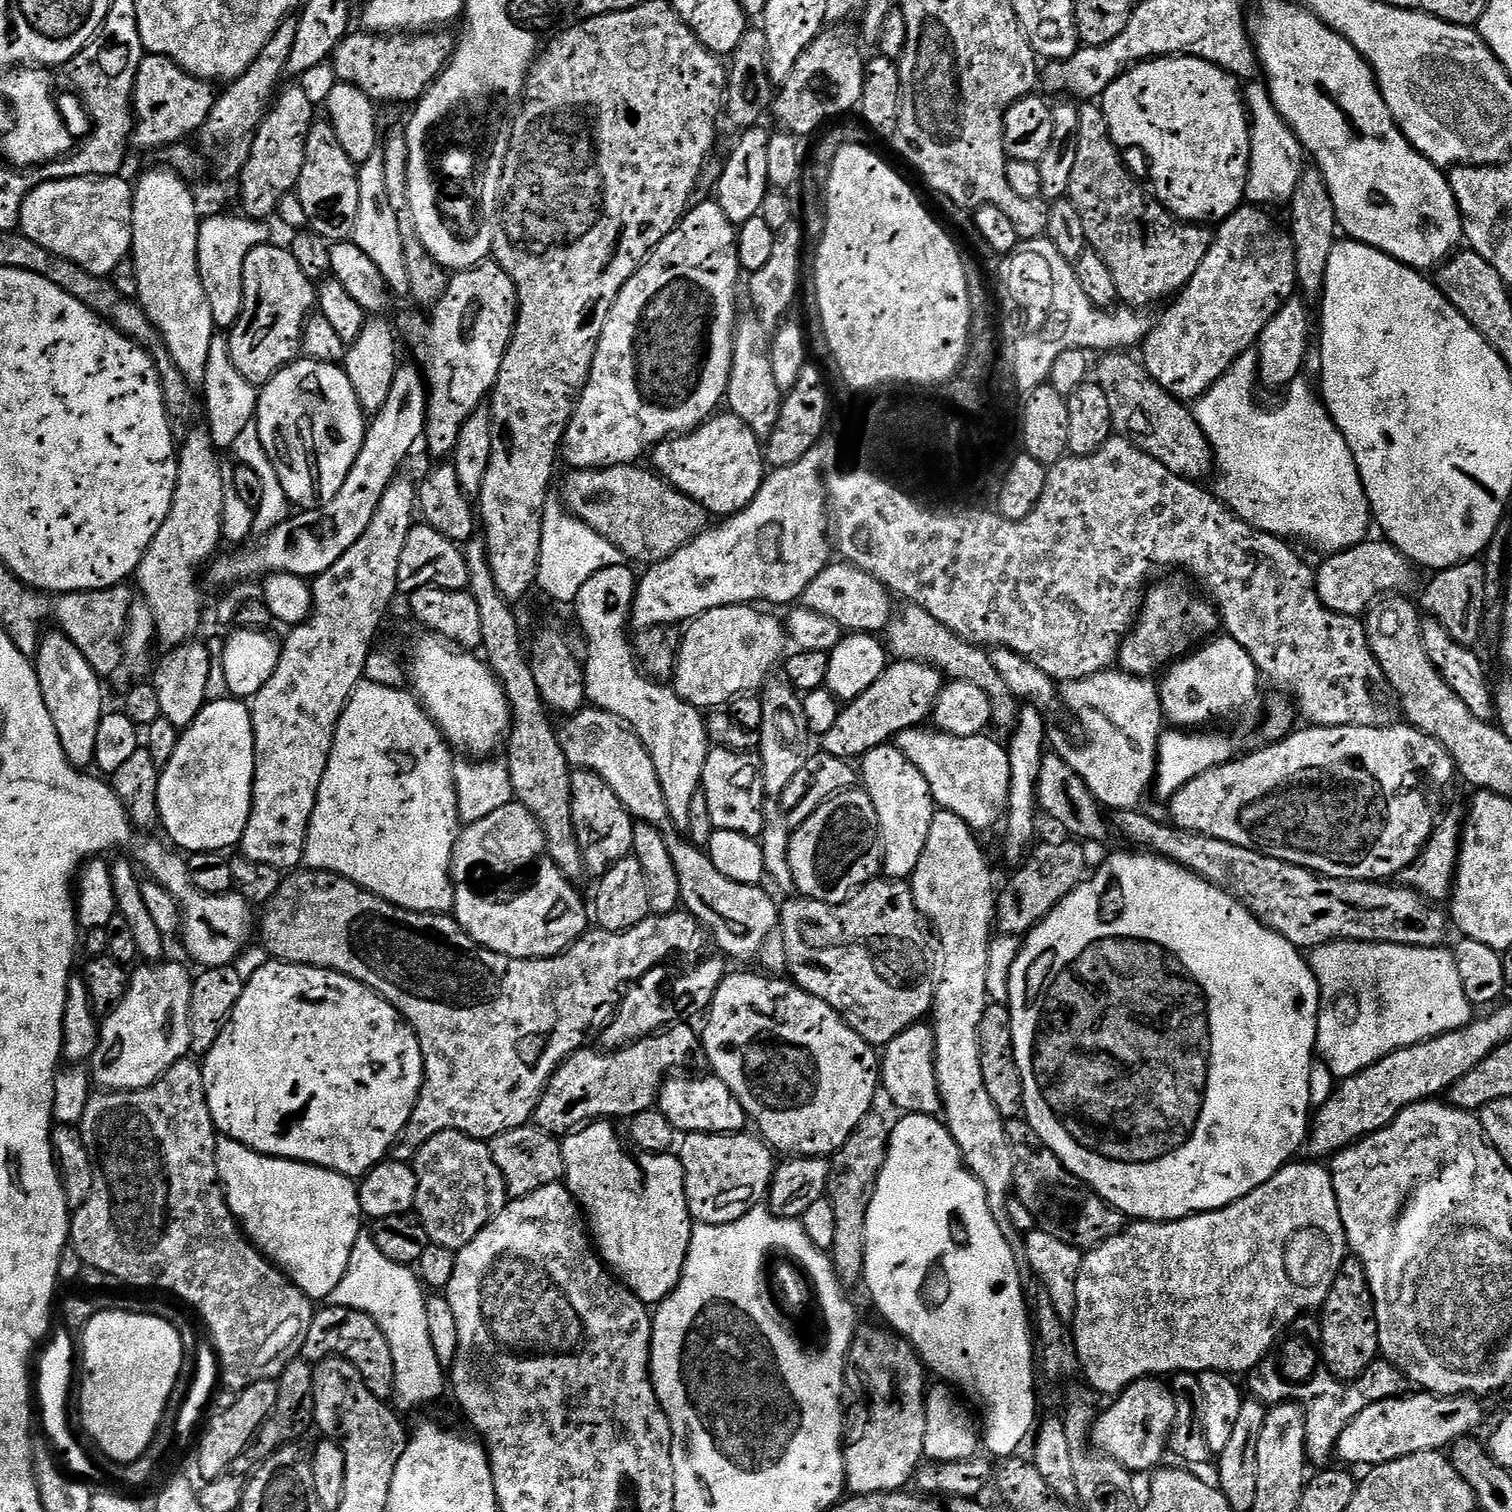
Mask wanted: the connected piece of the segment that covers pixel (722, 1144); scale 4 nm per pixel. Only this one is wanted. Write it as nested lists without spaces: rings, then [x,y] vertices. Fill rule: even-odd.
[[[693,1132],[683,1137],[678,1155],[684,1171],[688,1212],[696,1224],[729,1224],[767,1197],[774,1171],[773,1149],[759,1135]]]

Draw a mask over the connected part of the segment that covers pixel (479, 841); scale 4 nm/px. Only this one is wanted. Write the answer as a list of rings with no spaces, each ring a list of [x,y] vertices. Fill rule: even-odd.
[[[518,802],[502,806],[502,810],[494,810],[482,822],[467,825],[456,837],[454,854],[452,855],[452,879],[464,882],[475,868],[489,868],[492,872],[516,872],[519,868],[535,865],[545,855],[544,831],[542,826]]]

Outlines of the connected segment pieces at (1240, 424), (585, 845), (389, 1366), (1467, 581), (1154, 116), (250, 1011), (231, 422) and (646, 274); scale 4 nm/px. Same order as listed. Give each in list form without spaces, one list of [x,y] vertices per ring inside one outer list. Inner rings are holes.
[[[1249,350],[1241,354],[1229,370],[1212,388],[1194,401],[1194,415],[1198,426],[1206,434],[1212,447],[1214,468],[1220,477],[1214,494],[1240,520],[1272,536],[1305,540],[1320,554],[1345,552],[1355,544],[1369,539],[1368,524],[1373,523],[1368,499],[1346,438],[1328,415],[1317,389],[1297,378],[1283,393],[1284,401],[1277,408],[1259,408],[1252,404],[1252,395],[1258,389],[1258,356]]]
[[[577,768],[572,773],[572,817],[578,850],[582,852],[584,871],[589,877],[604,876],[614,862],[622,862],[622,858],[632,855],[637,821],[633,820],[626,806],[622,806],[618,794],[610,790],[610,785],[585,768]]]
[[[324,1306],[321,1310],[313,1311],[310,1330],[306,1330],[306,1338],[302,1345],[303,1359],[315,1366],[321,1360],[329,1356],[341,1356],[346,1362],[350,1362],[362,1374],[366,1386],[385,1402],[392,1399],[392,1387],[394,1386],[394,1354],[390,1354],[390,1342],[386,1342],[386,1334],[370,1318],[370,1314],[362,1314],[358,1310]]]
[[[1479,559],[1467,560],[1461,564],[1455,564],[1449,568],[1442,568],[1431,573],[1432,581],[1424,588],[1418,604],[1429,617],[1441,620],[1450,630],[1450,634],[1459,644],[1476,646],[1480,640],[1480,635],[1484,632],[1484,607],[1488,604],[1488,575],[1484,569],[1483,563]]]
[[[1161,56],[1123,72],[1105,90],[1102,107],[1116,147],[1141,148],[1148,155],[1152,167],[1151,191],[1177,220],[1201,226],[1207,225],[1207,220],[1223,222],[1245,203],[1252,134],[1242,84],[1237,77],[1200,56]]]
[[[269,959],[251,977],[247,977],[242,998],[232,1011],[232,1017],[225,1024],[218,1042],[203,1057],[206,1102],[210,1106],[212,1121],[221,1137],[245,1144],[263,1156],[279,1156],[282,1160],[299,1160],[301,1164],[316,1164],[329,1168],[340,1176],[362,1178],[376,1167],[392,1151],[392,1145],[399,1141],[402,1130],[418,1102],[420,1087],[424,1081],[424,1059],[416,1031],[401,1016],[390,1001],[379,996],[372,988],[359,984],[354,978],[331,972],[328,968],[311,968],[305,964],[284,964],[281,960]]]
[[[217,334],[210,342],[210,358],[206,358],[206,378],[202,391],[202,412],[208,415],[206,430],[213,444],[231,446],[243,428],[255,421],[258,388],[238,374],[238,366],[234,366],[234,358],[230,358],[227,335]]]
[[[714,202],[708,204],[697,203],[695,207],[684,213],[683,220],[654,251],[648,255],[648,259],[640,265],[640,268],[622,286],[610,314],[606,318],[606,326],[602,326],[600,341],[596,343],[596,353],[592,369],[584,387],[579,389],[575,408],[572,409],[572,417],[568,423],[568,429],[564,435],[562,445],[562,460],[569,465],[569,469],[577,468],[613,468],[619,464],[636,464],[639,456],[651,453],[656,445],[664,443],[669,438],[679,437],[700,427],[721,407],[728,390],[730,378],[730,366],[732,365],[732,338],[735,331],[738,311],[736,312],[736,283],[742,280],[742,269],[738,258],[738,246],[736,245],[737,225],[729,222],[726,214]]]

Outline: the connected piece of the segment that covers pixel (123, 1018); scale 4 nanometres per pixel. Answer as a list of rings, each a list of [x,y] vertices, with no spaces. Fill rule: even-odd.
[[[144,962],[131,973],[128,989],[122,1002],[112,1013],[103,1017],[100,1024],[100,1041],[90,1061],[90,1075],[101,1089],[110,1092],[137,1092],[149,1088],[170,1070],[170,1066],[189,1055],[190,998],[192,997],[193,973],[188,973],[180,964],[169,962]]]

